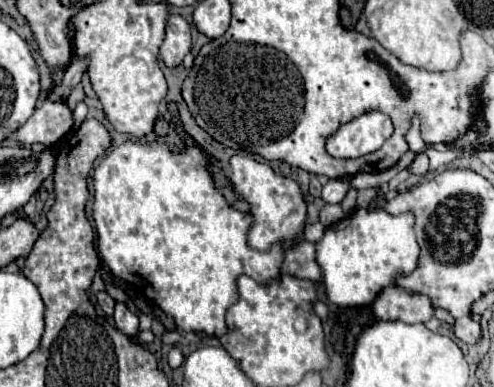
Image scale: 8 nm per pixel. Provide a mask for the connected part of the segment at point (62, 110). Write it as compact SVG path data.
M44 100L42 106L16 132L16 140L26 146L30 146L34 142L52 146L70 132L72 124L74 124L72 112L68 110L68 106L64 102Z

